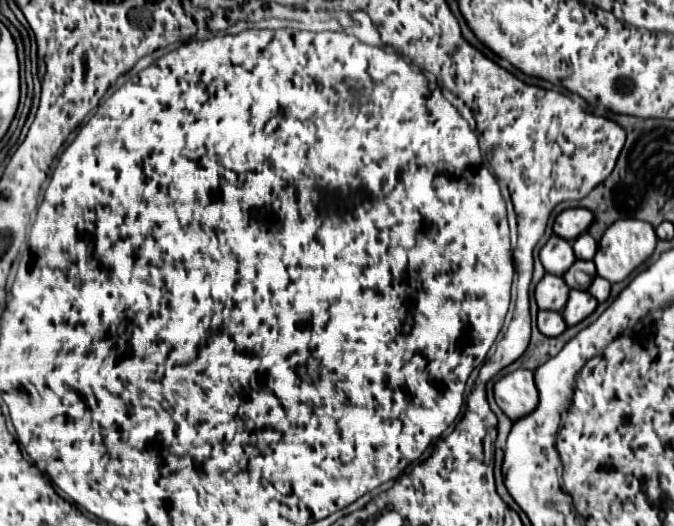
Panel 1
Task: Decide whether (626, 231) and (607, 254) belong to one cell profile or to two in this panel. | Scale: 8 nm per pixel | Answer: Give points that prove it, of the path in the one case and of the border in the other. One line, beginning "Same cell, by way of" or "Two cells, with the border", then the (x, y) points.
Same cell, by way of (621, 248)

